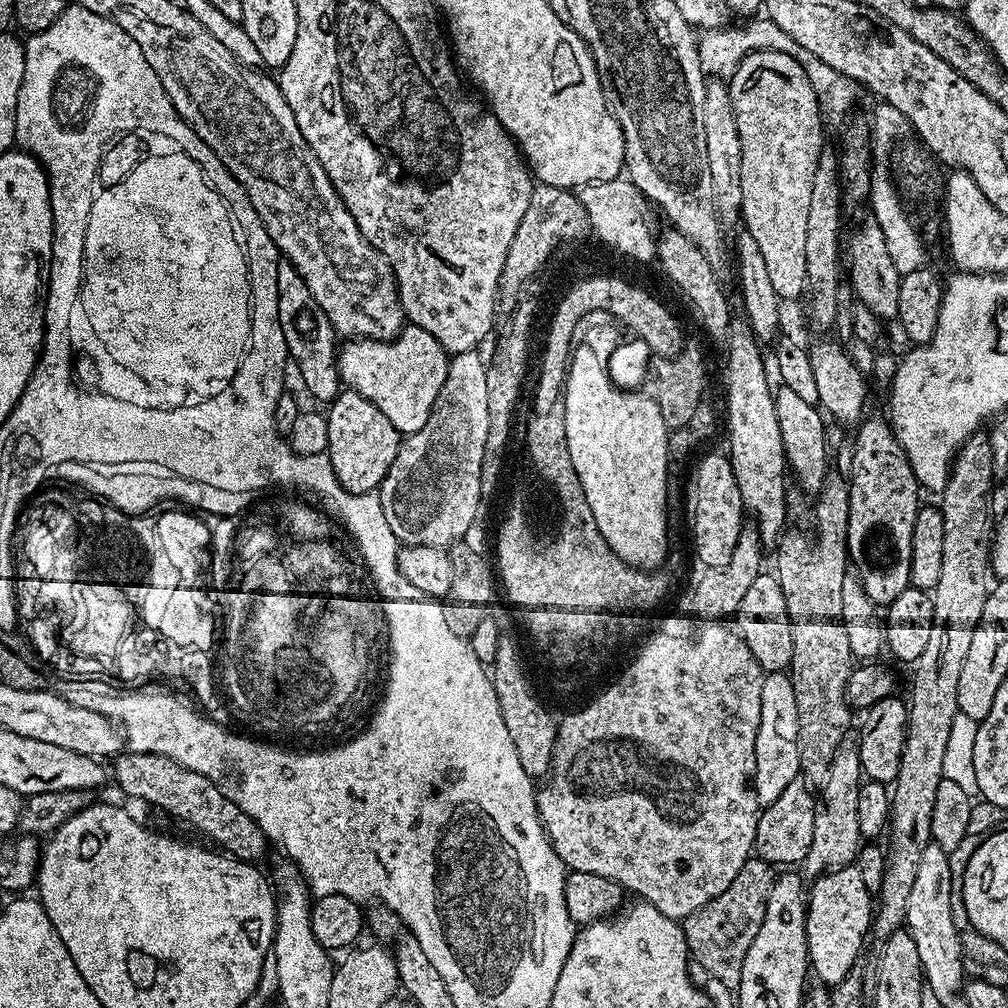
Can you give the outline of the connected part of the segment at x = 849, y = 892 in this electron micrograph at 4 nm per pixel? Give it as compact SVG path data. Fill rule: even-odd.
M856 866L834 868L813 879L810 891L806 896L808 902L808 917L806 918L806 942L808 943L808 962L813 977L817 976L819 983L831 986L842 982L850 974L850 970L861 959L860 951L864 948L864 939L870 936L874 917L874 896L868 892L865 883Z

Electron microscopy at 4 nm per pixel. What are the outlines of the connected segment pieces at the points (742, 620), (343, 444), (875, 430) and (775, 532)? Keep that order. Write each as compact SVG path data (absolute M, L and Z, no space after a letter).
M762 574L754 578L750 590L746 590L746 598L742 598L742 606L736 611L734 627L746 642L746 646L750 646L750 654L754 654L761 670L766 674L788 672L791 669L794 654L792 622L788 616L782 586L775 574Z
M351 390L341 391L335 400L327 405L328 450L327 458L336 475L336 481L347 492L375 493L394 462L402 443L402 433L390 426L390 418L374 406L362 394Z
M883 415L870 416L855 429L856 449L852 452L852 480L848 484L847 555L851 567L860 568L856 570L868 593L872 595L872 601L877 606L887 606L912 582L910 566L914 518L922 506L922 489L916 483L912 467L908 465L904 447L892 433L891 423Z
M736 318L728 326L728 440L732 443L730 459L738 490L742 490L744 507L756 515L754 527L760 542L772 546L785 531L784 519L789 519L789 485L784 485L786 461L782 430L778 426L776 398L773 385L768 385L761 345L747 319Z

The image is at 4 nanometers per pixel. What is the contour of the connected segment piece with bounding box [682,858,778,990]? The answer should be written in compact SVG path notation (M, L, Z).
M750 858L742 866L742 870L738 870L738 878L734 878L734 882L730 882L730 886L726 886L726 890L722 890L718 898L706 902L706 906L694 910L694 914L682 921L689 957L698 966L702 966L702 970L706 970L709 981L717 980L724 988L739 989L742 982L742 962L746 962L746 950L750 950L758 929L762 927L762 918L766 918L766 902L770 902L770 890L777 875L777 869L773 865L759 858Z

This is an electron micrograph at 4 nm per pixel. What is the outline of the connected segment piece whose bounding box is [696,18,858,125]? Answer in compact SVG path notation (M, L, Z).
M767 18L756 19L749 19L745 23L749 23L745 28L721 26L699 33L696 49L705 73L712 78L730 78L736 73L744 57L749 56L751 52L764 50L770 46L771 51L790 54L790 58L794 58L794 62L798 62L798 66L802 66L802 70L806 70L806 78L810 78L810 86L814 90L816 101L819 102L821 113L826 117L827 123L829 125L831 123L843 125L845 123L844 115L851 110L852 103L856 100L857 85L842 74L838 74L838 70L826 66L826 62L814 58L814 54L810 54L810 50L798 46L798 42L794 42L794 38L790 38L790 34L786 34L786 30L774 26L772 20Z

